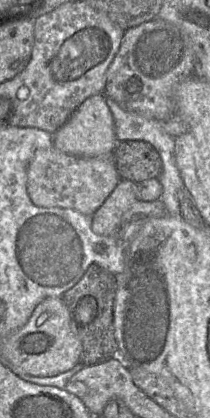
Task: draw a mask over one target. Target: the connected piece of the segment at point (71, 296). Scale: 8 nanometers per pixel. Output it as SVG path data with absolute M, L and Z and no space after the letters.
M91 264L80 281L62 295L69 310L73 328L82 343L79 362L86 366L118 357L118 345L114 331L116 289L116 275L97 264Z

